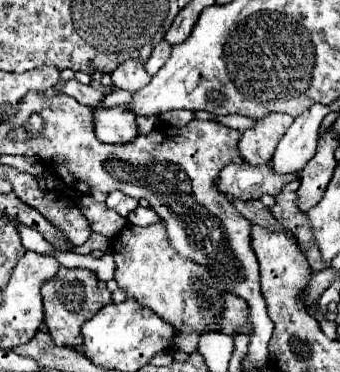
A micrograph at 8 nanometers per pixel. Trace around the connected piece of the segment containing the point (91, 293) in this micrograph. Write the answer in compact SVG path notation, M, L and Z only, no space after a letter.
M59 267L55 277L41 287L43 307L45 307L45 323L49 327L49 335L57 347L79 347L81 325L91 319L101 307L111 303L111 293L105 287L105 281L99 281L89 269L65 269Z

